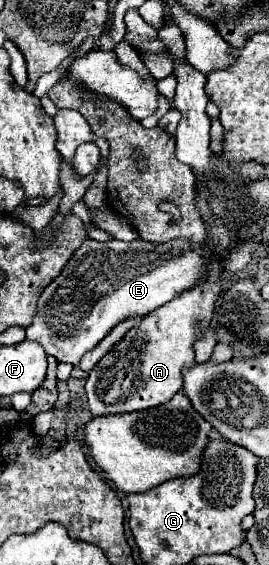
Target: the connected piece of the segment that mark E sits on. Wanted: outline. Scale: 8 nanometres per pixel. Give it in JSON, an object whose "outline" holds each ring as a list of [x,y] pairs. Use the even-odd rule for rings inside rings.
{"outline":[[[87,238],[61,274],[41,292],[27,338],[41,344],[47,356],[77,366],[81,356],[99,344],[117,324],[143,316],[185,288],[195,286],[203,274],[201,248],[203,242],[191,246],[189,240],[181,238],[163,244],[149,244],[141,238],[133,242],[97,242]]]}

